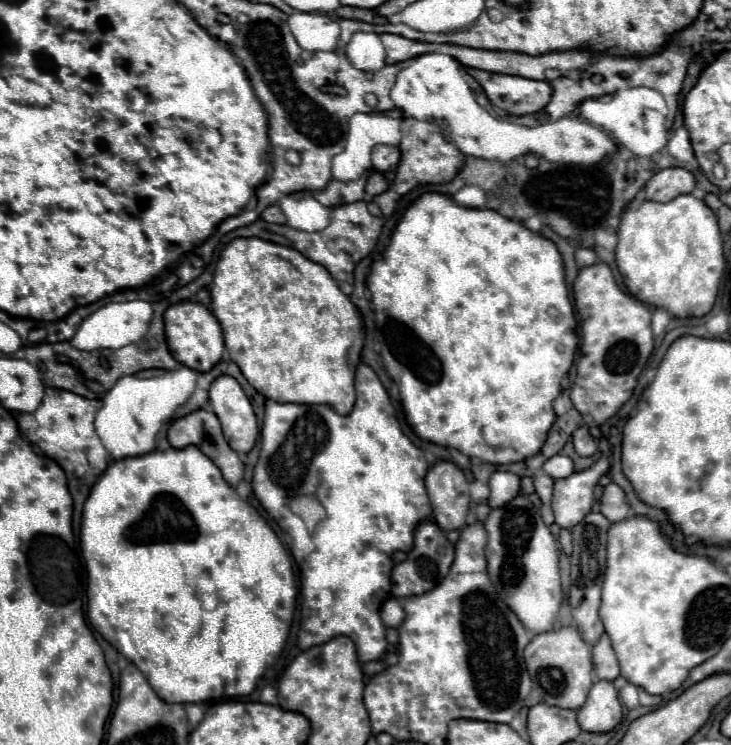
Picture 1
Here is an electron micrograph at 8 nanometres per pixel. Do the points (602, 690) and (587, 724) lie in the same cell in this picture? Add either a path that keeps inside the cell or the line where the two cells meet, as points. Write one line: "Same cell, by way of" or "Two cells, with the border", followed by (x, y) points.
Same cell, by way of (601, 708)

